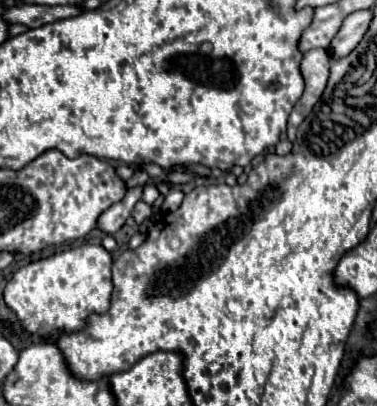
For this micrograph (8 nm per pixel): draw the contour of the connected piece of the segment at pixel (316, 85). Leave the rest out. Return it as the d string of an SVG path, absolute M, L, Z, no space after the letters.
M312 49L306 51L300 63L300 73L304 77L304 95L294 105L290 117L288 117L288 139L296 141L296 129L304 121L304 117L312 111L312 107L318 103L326 81L330 73L330 55L326 49Z

